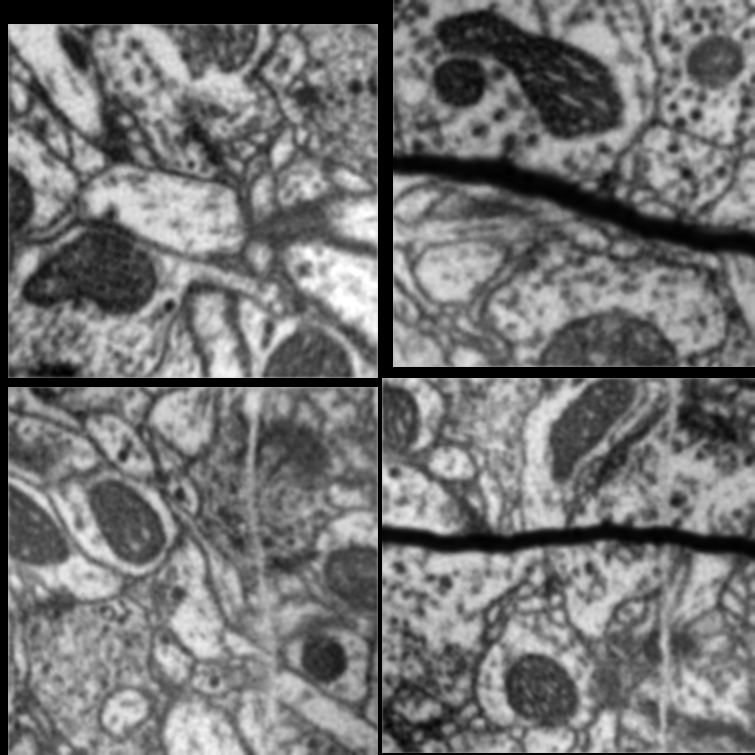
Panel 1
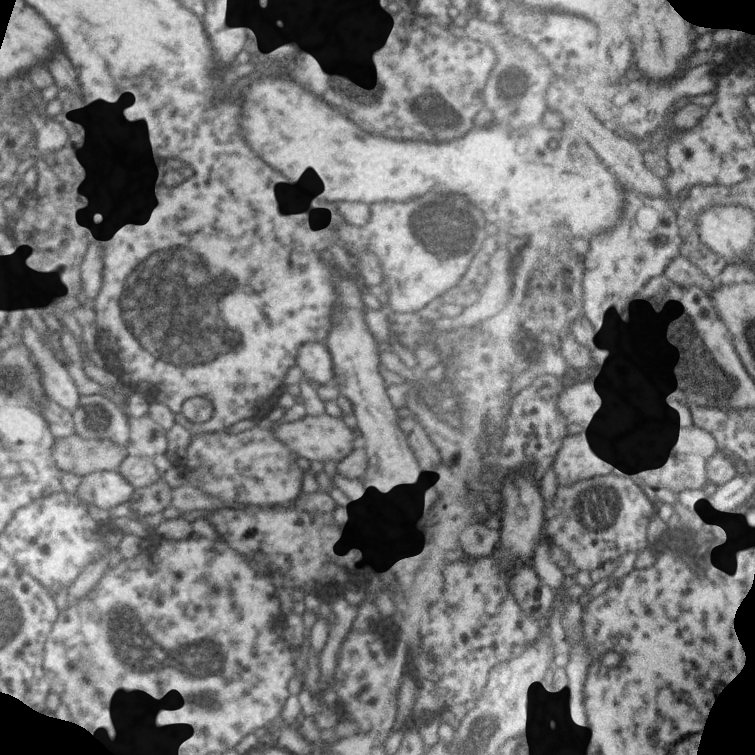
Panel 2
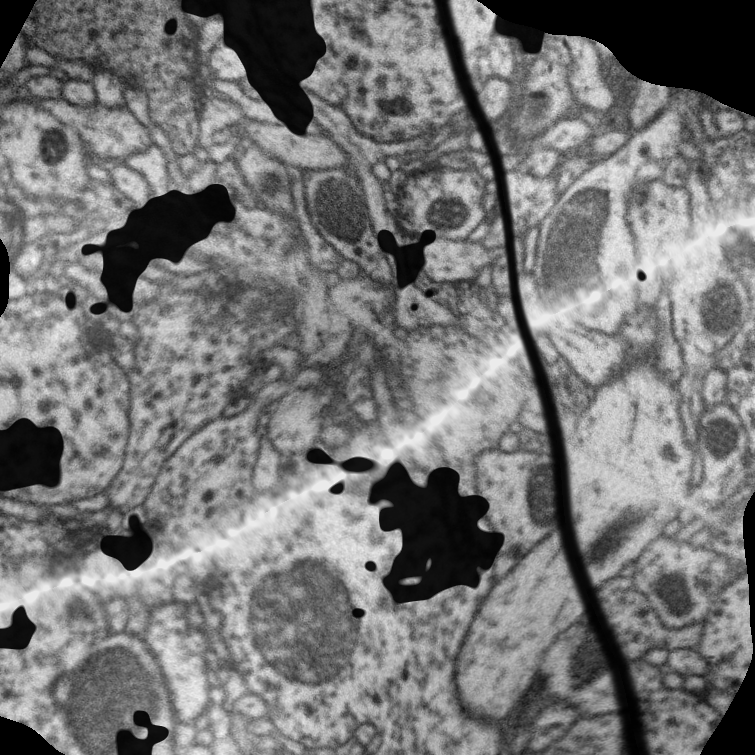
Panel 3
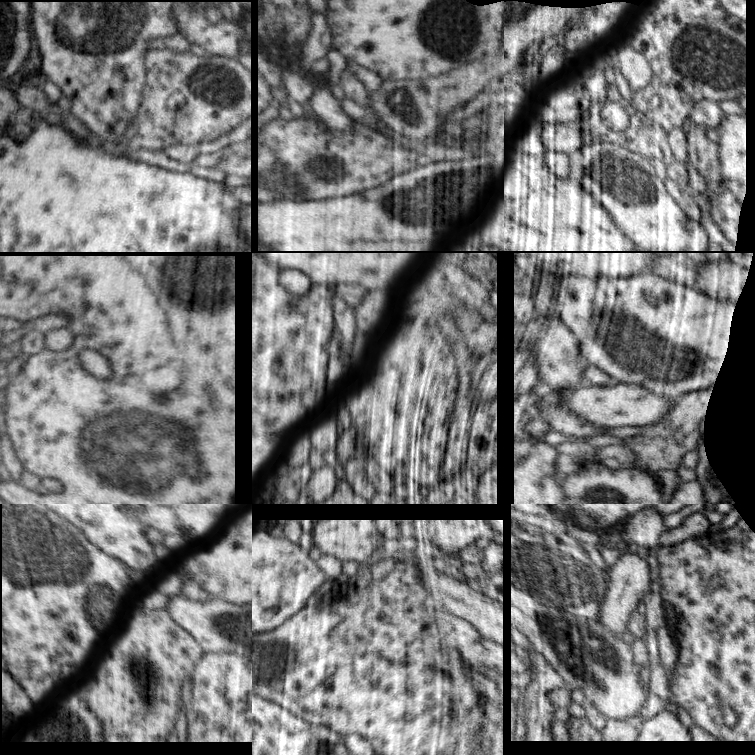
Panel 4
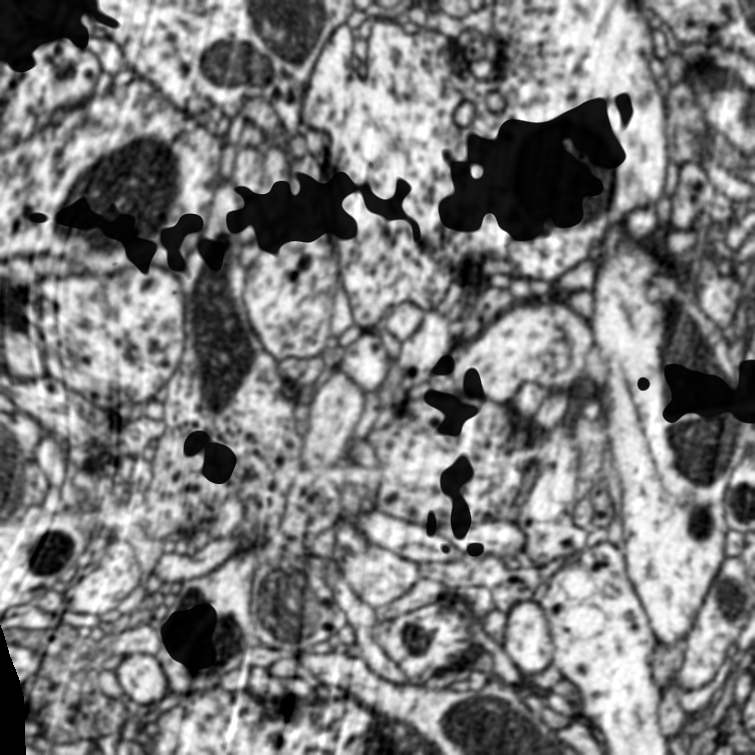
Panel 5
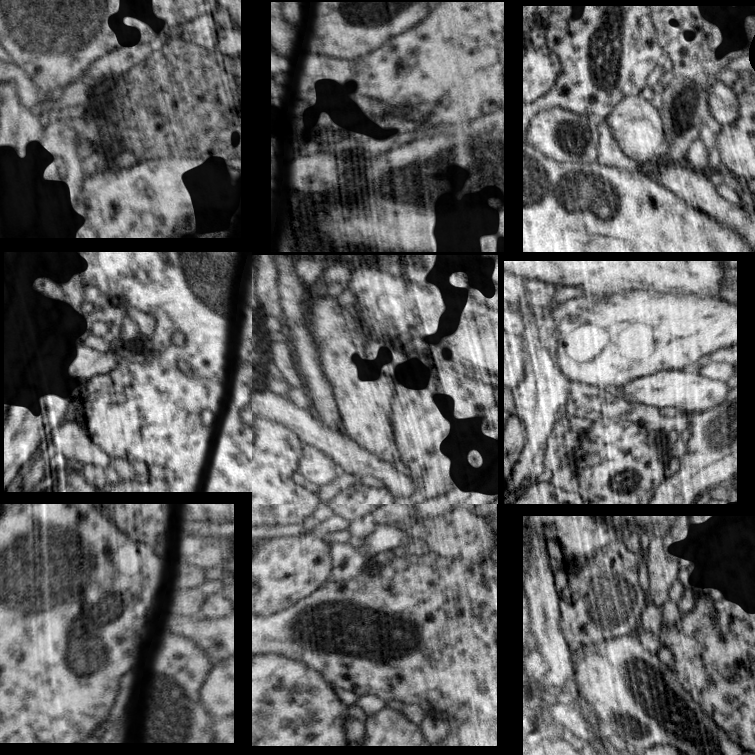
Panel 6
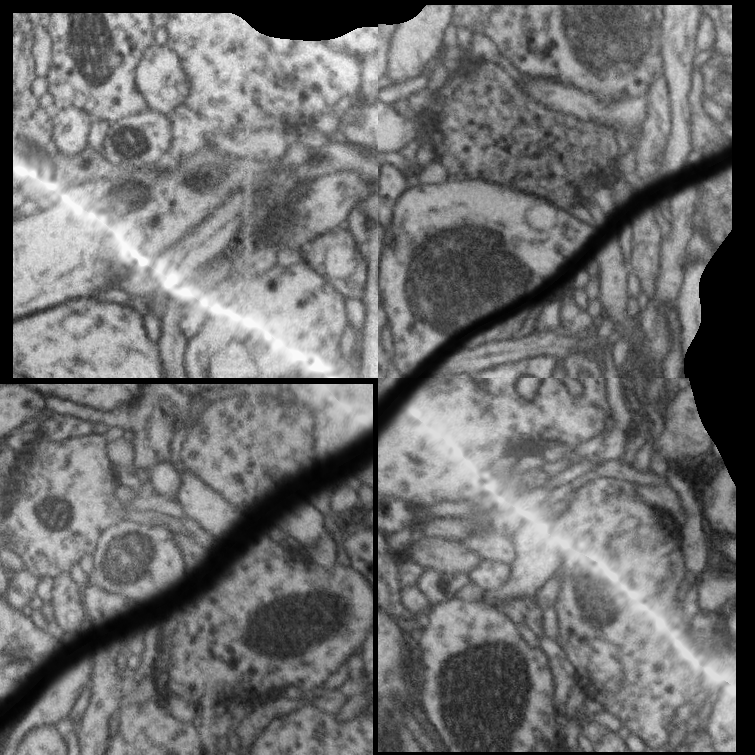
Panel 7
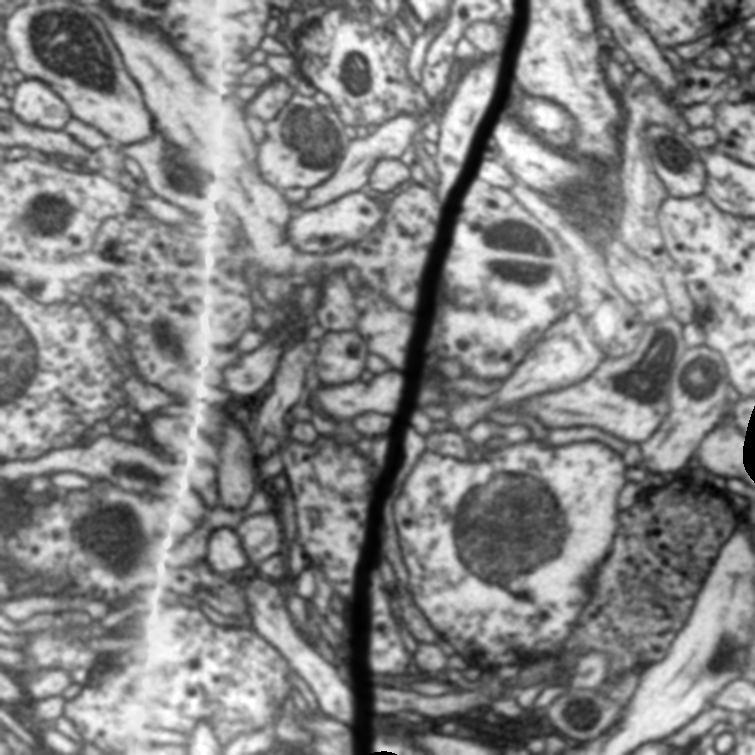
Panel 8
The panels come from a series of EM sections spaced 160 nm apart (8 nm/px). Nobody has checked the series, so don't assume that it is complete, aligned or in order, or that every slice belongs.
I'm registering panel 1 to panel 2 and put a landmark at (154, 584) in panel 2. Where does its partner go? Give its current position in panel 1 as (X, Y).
(552, 148)

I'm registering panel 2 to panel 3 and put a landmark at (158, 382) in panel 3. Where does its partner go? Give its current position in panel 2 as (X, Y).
(287, 575)

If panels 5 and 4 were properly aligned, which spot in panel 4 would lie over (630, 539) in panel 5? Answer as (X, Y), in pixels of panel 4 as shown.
(568, 265)

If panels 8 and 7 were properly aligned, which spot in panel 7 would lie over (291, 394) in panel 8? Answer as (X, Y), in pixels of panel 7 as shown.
(338, 500)

